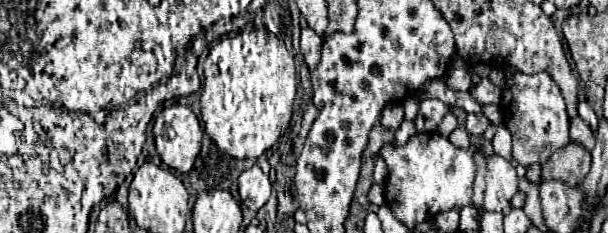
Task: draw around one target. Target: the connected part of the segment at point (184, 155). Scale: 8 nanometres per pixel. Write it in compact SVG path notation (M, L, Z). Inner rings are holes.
M170 105L154 119L156 151L164 165L186 173L192 169L202 143L198 117L186 105Z

